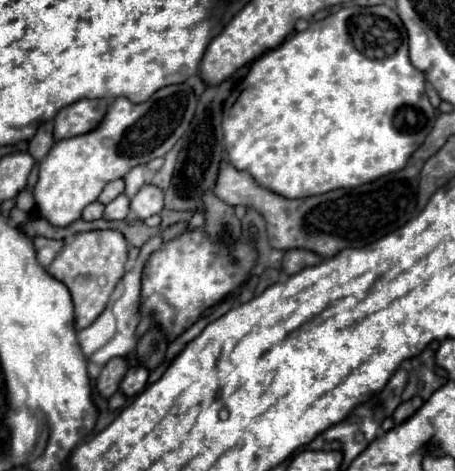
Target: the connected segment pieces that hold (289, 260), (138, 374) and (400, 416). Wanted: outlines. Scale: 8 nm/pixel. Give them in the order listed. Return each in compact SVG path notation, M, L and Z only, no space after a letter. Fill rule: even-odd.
M291 249L291 251L285 251L285 255L283 255L283 271L287 275L295 275L303 267L311 267L317 263L321 263L321 257L307 249Z
M141 365L131 367L131 369L127 371L127 375L125 375L125 379L123 379L123 383L121 383L119 389L121 389L127 397L135 397L139 391L145 389L147 377L149 377L149 371L147 371L145 367L141 367Z
M413 397L413 399L405 401L405 403L401 403L401 405L395 409L395 413L393 413L393 421L395 421L397 425L403 423L403 421L409 419L421 405L423 405L423 399L421 399L421 397Z

